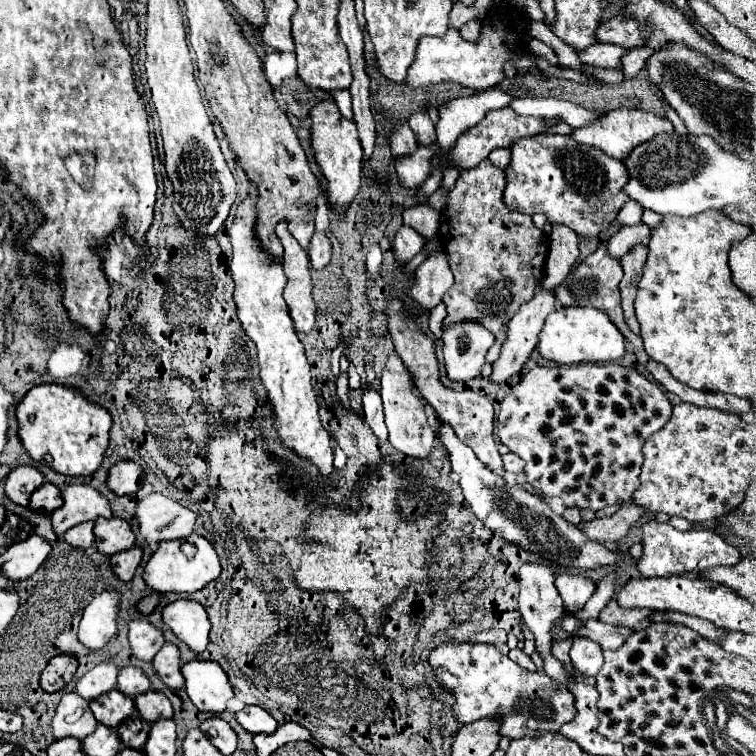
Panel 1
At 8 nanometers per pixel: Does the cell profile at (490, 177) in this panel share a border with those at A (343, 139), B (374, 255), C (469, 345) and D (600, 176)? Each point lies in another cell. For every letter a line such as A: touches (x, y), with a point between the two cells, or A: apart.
A: apart
B: apart
C: touches (473, 320)
D: touches (505, 201)

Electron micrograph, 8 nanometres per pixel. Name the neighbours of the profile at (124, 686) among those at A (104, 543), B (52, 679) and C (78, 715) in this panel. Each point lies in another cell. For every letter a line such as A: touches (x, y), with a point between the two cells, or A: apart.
A: apart
B: apart
C: apart

